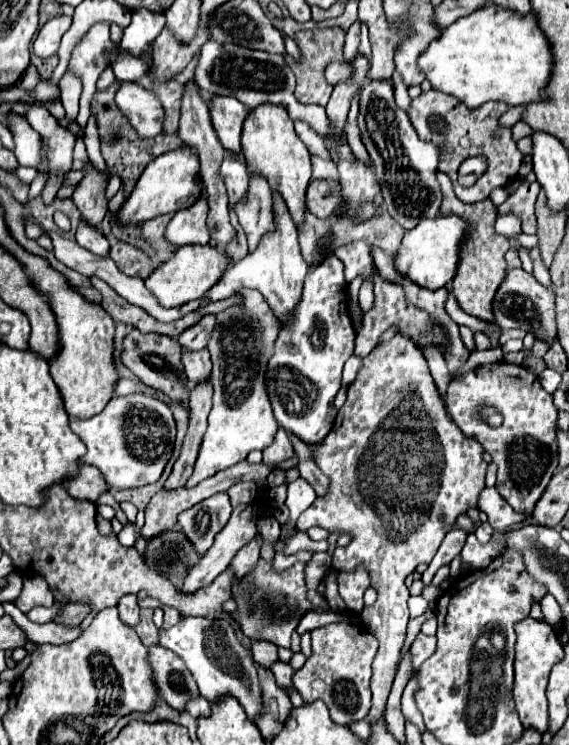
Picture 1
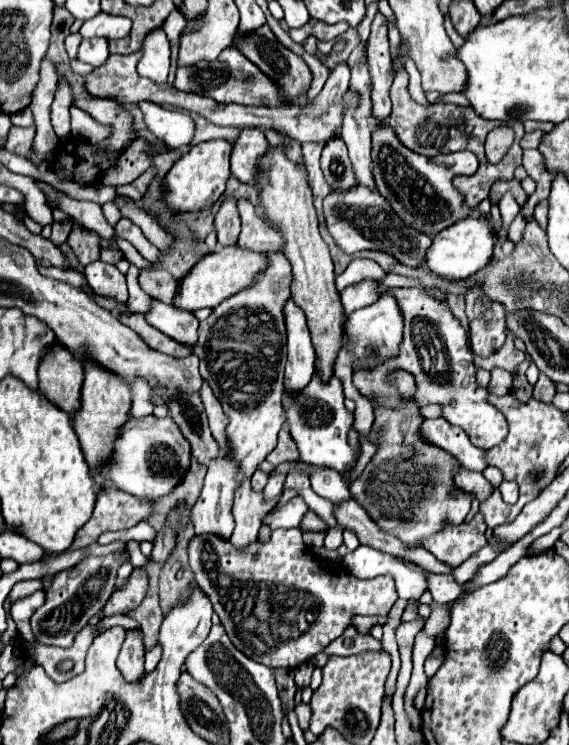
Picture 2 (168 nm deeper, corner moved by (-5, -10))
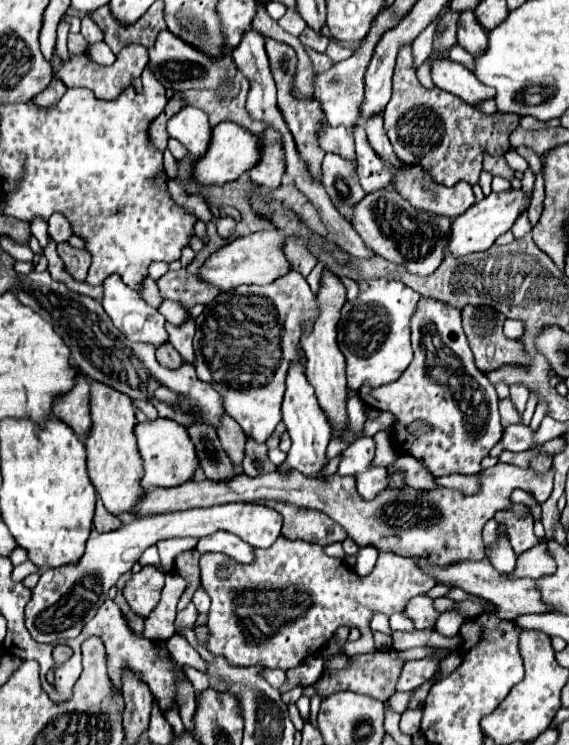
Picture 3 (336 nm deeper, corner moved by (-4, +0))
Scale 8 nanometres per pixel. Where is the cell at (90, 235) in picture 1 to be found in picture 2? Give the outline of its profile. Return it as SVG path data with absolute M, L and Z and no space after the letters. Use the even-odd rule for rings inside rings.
M95 260L95 264L87 264L87 268L83 272L85 272L85 278L87 278L89 286L93 288L93 292L97 292L101 296L111 296L119 304L127 302L125 276L113 264Z

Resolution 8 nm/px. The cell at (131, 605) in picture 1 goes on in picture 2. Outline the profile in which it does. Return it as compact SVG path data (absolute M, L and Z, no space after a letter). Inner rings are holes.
M133 628L127 630L121 654L117 658L117 666L123 672L125 680L135 682L143 676L143 656L145 656L145 648L143 648L143 632L141 628Z

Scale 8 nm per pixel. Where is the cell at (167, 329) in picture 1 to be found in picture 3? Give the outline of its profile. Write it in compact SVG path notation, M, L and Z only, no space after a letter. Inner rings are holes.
M164 344L162 348L158 348L158 350L156 350L156 358L158 358L158 362L162 362L162 366L166 366L166 368L170 368L170 370L174 370L174 368L178 368L178 366L182 364L182 358L180 358L180 354L174 350L172 344Z

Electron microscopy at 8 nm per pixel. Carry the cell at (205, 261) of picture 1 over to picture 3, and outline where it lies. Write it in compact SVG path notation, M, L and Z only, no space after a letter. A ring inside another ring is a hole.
M262 230L248 236L240 236L206 260L206 264L200 268L200 278L220 290L232 290L240 284L270 284L282 274L286 274L286 270L290 268L290 262L282 252L284 244L286 236L280 230Z

